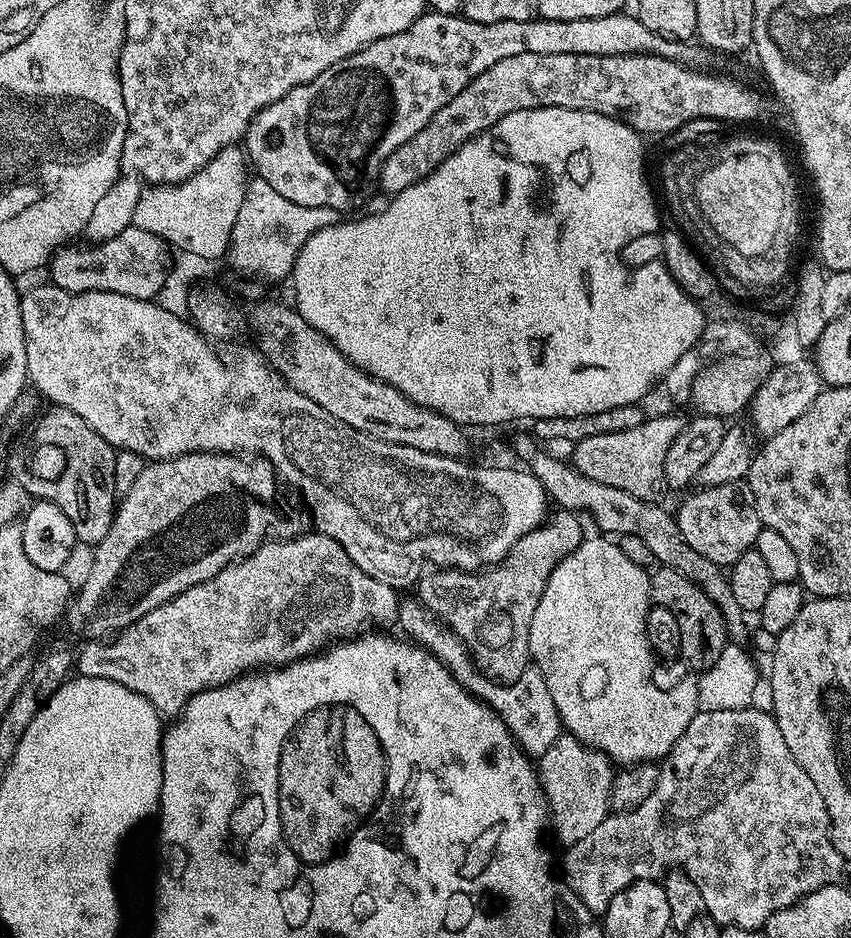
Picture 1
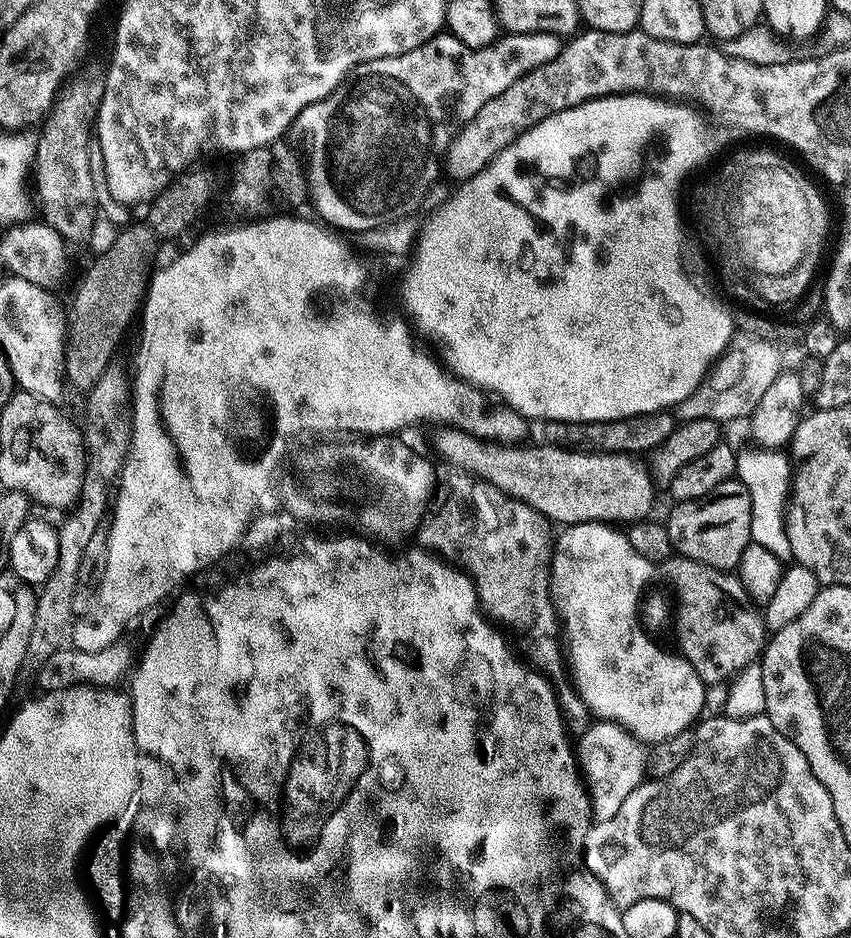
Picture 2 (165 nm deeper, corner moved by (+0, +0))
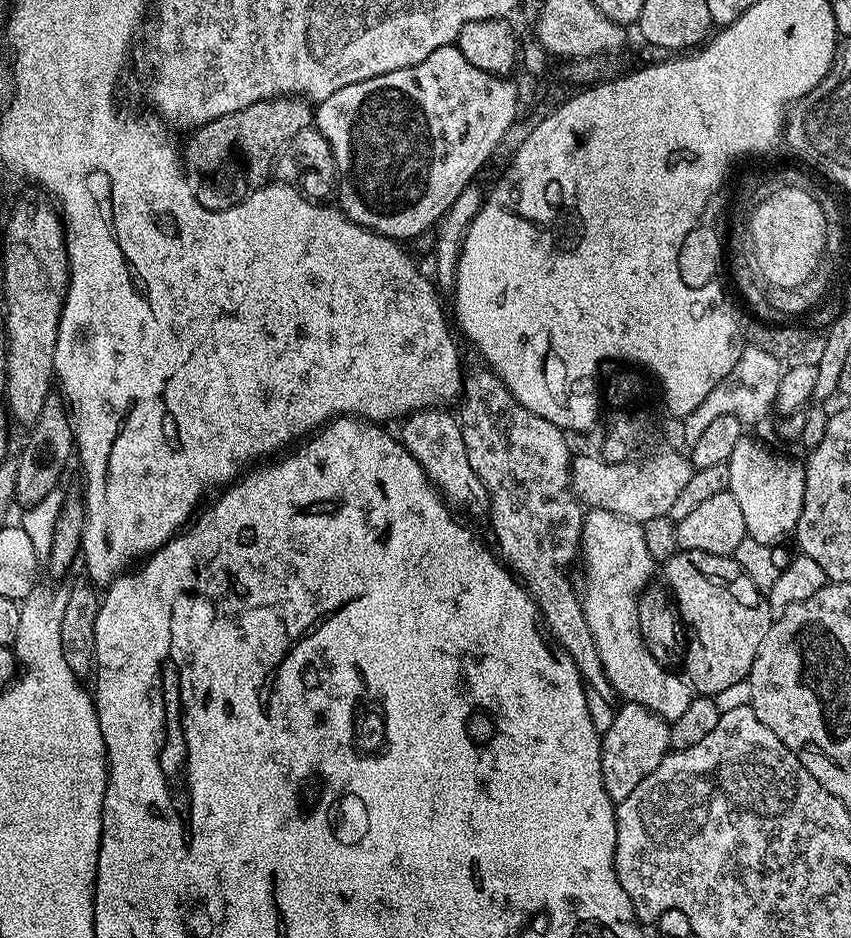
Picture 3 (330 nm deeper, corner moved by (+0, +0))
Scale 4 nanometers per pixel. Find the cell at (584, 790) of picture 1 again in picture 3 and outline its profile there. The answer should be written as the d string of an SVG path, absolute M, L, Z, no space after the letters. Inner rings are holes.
M627 702L619 706L621 708L617 710L612 725L603 729L600 741L602 782L606 786L606 794L610 794L613 802L630 798L638 782L645 780L670 751L669 721L654 715L646 706Z

